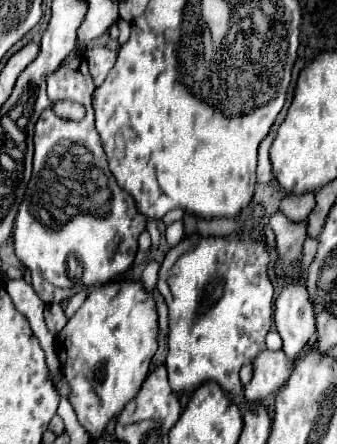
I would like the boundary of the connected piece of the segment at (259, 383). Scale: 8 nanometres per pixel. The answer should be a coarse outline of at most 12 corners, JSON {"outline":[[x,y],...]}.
{"outline":[[263,350],[245,386],[249,402],[275,394],[291,374],[283,350]]}

